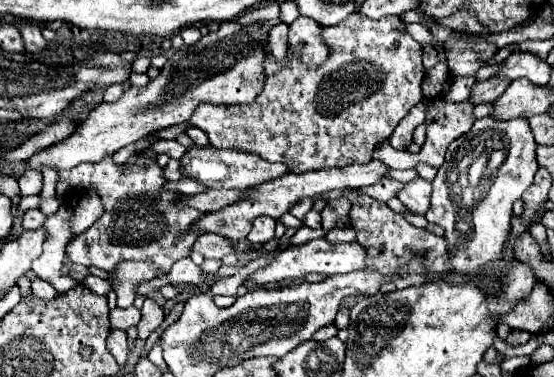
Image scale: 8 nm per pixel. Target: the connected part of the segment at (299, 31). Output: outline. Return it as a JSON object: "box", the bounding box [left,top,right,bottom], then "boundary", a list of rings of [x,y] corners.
{"box":[289,16,329,66],"boundary":[[[299,16],[289,26],[289,48],[309,66],[317,66],[329,56],[329,48],[321,42],[321,26],[305,16]]]}

